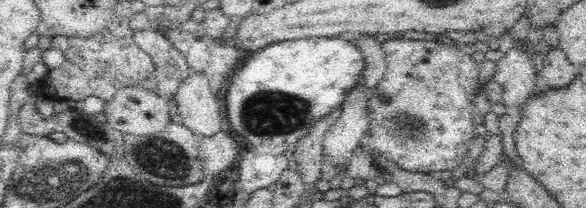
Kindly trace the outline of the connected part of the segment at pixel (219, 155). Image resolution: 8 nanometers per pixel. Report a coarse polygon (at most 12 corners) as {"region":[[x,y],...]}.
{"region":[[236,134],[199,137],[206,176],[228,169],[240,152]]}

